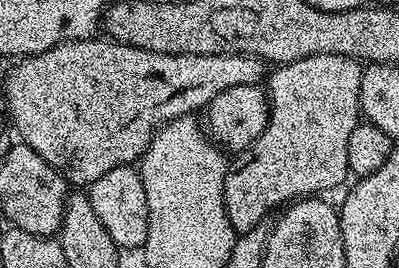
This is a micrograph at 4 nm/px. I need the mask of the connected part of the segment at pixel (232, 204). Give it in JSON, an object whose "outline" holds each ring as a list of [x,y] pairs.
{"outline":[[[318,54],[276,65],[272,70],[275,71],[272,74],[270,71],[265,82],[271,103],[271,115],[265,132],[261,132],[261,136],[257,136],[249,148],[238,151],[230,159],[223,185],[227,222],[235,229],[236,235],[260,225],[270,210],[278,211],[298,199],[322,195],[322,190],[335,190],[349,178],[349,135],[361,121],[359,97],[363,66],[349,56]]]}

